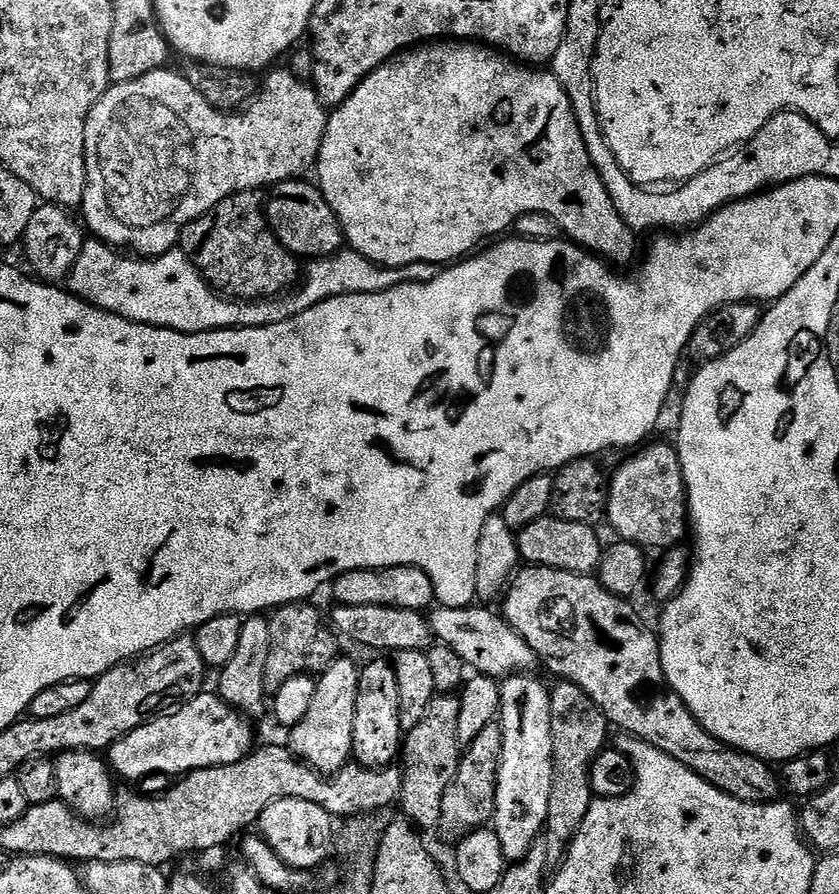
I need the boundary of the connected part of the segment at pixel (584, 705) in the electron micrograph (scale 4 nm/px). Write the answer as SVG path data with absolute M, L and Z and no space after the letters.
M560 680L557 688L553 687L550 692L550 718L552 741L554 742L554 778L550 784L550 810L548 811L548 821L544 824L542 833L542 843L546 846L546 858L549 865L559 866L563 864L565 856L568 855L568 848L574 842L578 830L582 830L582 822L586 819L586 814L590 810L594 799L592 783L590 782L590 770L592 764L598 758L598 754L603 752L609 743L608 731L610 725L606 714L582 690L582 686L576 686L569 680Z

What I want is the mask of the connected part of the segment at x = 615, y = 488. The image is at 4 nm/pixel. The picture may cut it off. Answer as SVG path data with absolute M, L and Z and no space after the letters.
M649 443L647 446L641 447L639 450L633 451L632 456L629 460L624 460L616 468L616 473L613 471L611 473L608 482L608 515L606 517L607 523L610 525L612 523L612 528L617 533L615 534L619 539L630 542L631 544L636 544L642 549L653 550L652 548L657 548L657 550L663 550L665 548L673 548L676 544L685 543L686 537L684 535L689 535L690 532L690 513L688 511L688 488L684 485L684 471L682 470L682 462L680 461L680 453L676 451L675 447L671 443L668 444L652 444Z

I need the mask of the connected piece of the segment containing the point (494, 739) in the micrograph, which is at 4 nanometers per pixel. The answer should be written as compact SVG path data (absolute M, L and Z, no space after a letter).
M492 723L474 738L462 752L458 774L454 782L448 784L446 794L442 798L442 814L438 832L451 842L459 842L477 832L479 828L489 827L496 815L496 799L498 798L498 770L502 758L502 730L499 723Z

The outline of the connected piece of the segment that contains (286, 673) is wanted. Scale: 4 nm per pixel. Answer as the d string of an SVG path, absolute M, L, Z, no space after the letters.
M312 602L286 604L271 613L270 658L266 662L266 686L275 694L290 678L319 674L338 659L341 641L331 623Z

